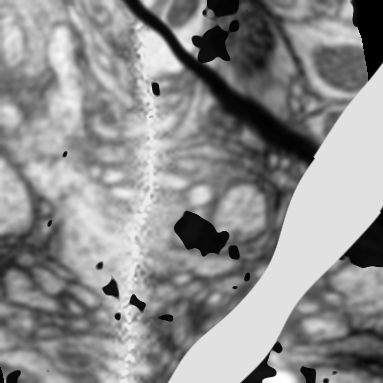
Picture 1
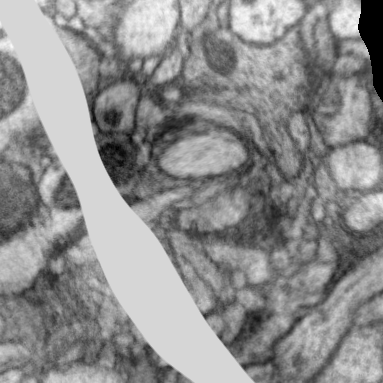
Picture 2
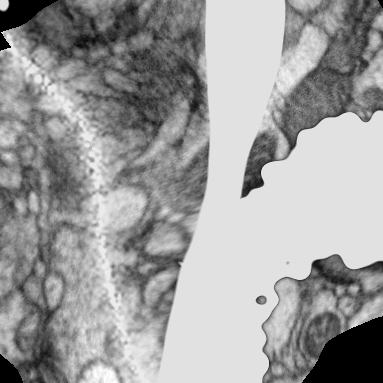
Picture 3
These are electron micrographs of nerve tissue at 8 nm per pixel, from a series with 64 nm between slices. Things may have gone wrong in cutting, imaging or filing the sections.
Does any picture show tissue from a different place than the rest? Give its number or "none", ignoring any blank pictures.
none

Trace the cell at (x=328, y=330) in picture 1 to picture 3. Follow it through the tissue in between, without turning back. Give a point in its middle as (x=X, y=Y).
(x=54, y=289)

